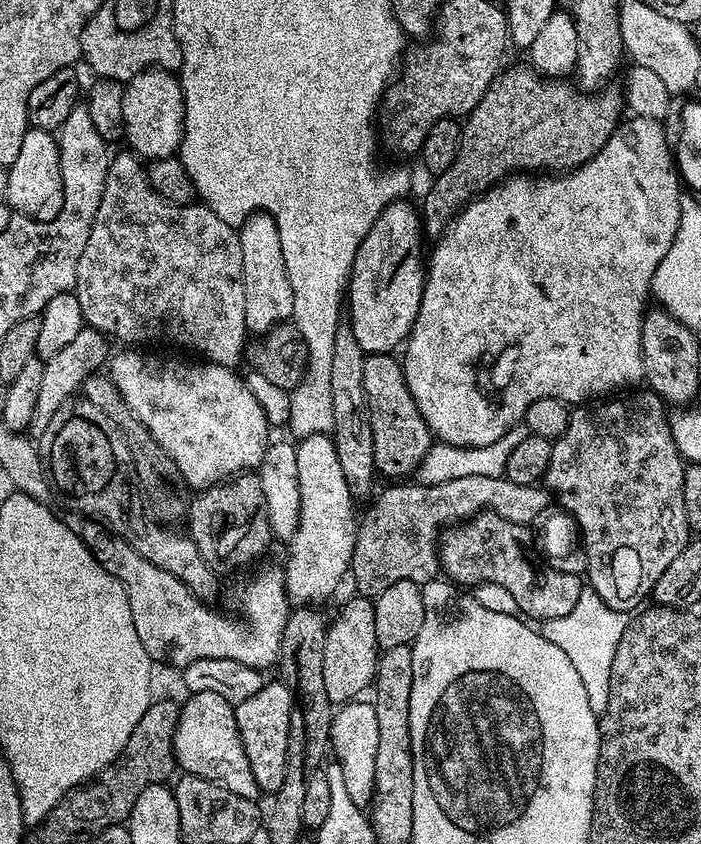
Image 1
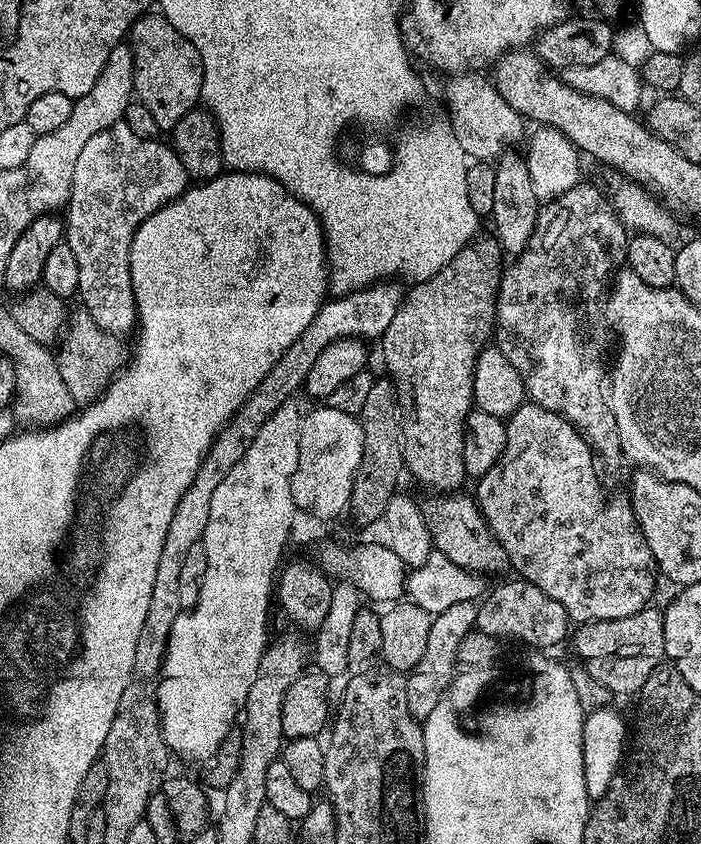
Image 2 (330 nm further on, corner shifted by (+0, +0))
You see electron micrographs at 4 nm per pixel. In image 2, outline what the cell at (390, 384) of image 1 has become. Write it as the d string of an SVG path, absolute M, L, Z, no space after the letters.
M432 494L428 501L423 501L422 515L424 525L432 536L432 547L437 552L446 554L454 566L458 566L461 572L477 574L476 572L500 572L503 568L509 567L508 556L502 550L502 546L494 538L494 534L488 529L488 523L484 515L480 513L480 507L476 504L471 495L460 496L461 494Z

